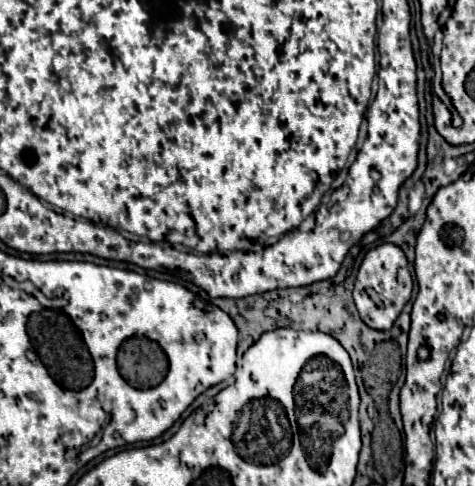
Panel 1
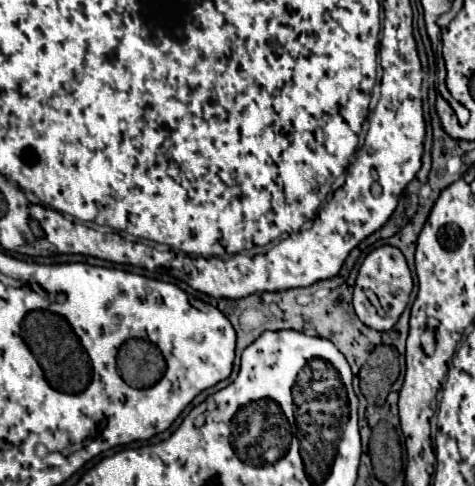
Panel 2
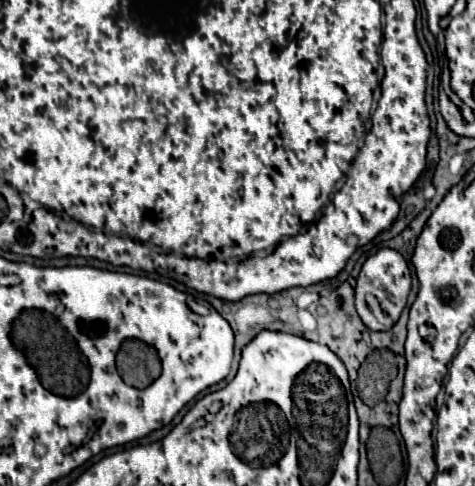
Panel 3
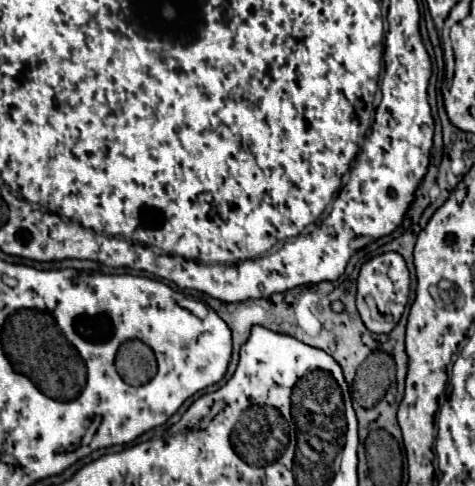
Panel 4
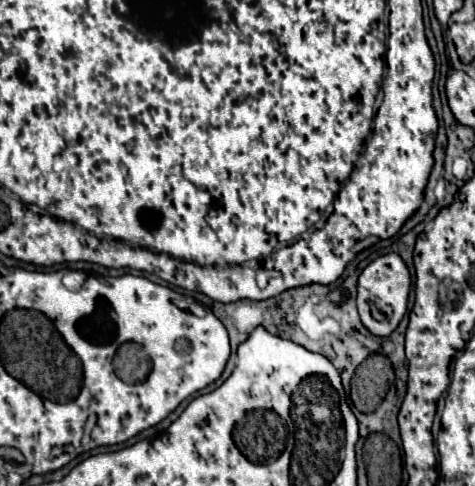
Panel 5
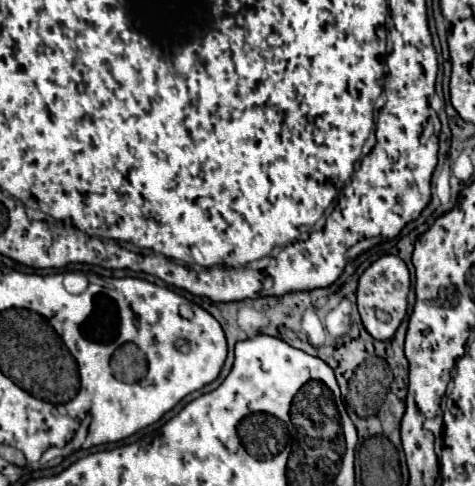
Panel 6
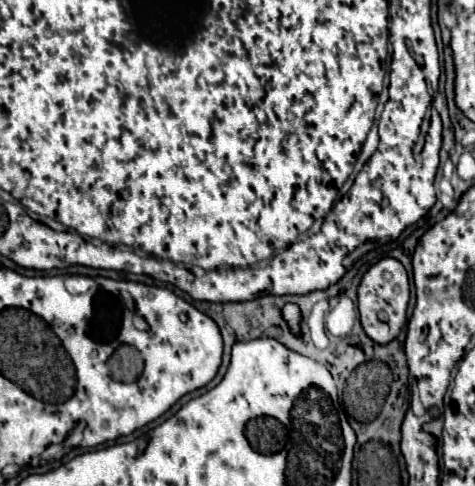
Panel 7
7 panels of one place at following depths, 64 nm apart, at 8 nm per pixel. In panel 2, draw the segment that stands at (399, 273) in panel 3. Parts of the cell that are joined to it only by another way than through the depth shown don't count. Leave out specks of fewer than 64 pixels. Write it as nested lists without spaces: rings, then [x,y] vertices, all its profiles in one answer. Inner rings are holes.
[[[380,246],[366,256],[354,286],[354,310],[358,318],[374,330],[390,330],[408,304],[412,292],[412,276],[404,254],[394,246]]]

